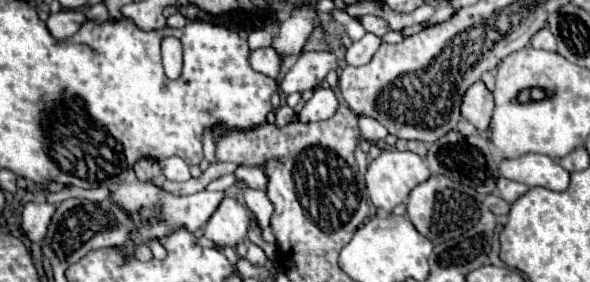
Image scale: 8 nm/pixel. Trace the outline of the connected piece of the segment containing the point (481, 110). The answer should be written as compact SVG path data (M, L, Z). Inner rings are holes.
M477 81L473 87L467 89L461 105L461 115L479 131L489 131L493 115L493 95L483 85L483 81Z

